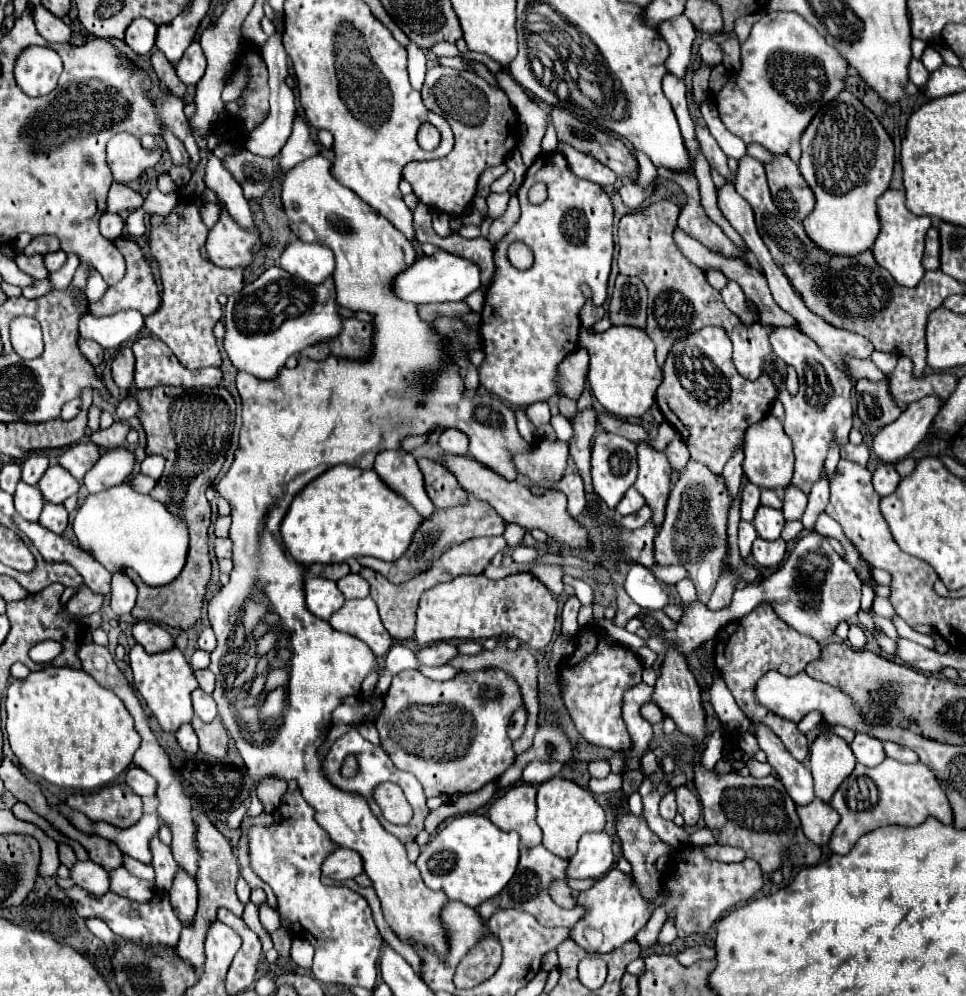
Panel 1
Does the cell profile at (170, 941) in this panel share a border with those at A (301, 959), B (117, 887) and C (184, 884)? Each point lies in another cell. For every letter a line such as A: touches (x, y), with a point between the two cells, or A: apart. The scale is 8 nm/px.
A: apart
B: touches (131, 898)
C: touches (174, 909)

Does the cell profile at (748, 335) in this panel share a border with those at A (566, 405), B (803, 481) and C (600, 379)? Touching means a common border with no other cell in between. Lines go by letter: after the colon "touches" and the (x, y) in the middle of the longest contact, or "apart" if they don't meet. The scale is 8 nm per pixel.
A: apart
B: touches (770, 342)
C: touches (654, 344)

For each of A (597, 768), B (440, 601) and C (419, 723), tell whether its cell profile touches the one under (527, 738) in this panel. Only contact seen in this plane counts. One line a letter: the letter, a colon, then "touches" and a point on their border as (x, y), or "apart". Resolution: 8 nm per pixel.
A: apart
B: touches (528, 647)
C: touches (502, 670)

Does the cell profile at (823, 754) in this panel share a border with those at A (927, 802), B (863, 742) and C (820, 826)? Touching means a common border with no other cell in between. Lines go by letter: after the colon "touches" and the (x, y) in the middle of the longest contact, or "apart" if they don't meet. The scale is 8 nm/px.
A: touches (842, 782)
B: touches (853, 753)
C: touches (821, 800)

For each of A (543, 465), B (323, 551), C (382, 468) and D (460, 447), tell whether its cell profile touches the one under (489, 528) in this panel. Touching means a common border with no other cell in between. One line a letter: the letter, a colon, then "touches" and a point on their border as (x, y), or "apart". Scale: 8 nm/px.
A: apart
B: touches (397, 558)
C: touches (432, 515)
D: apart

